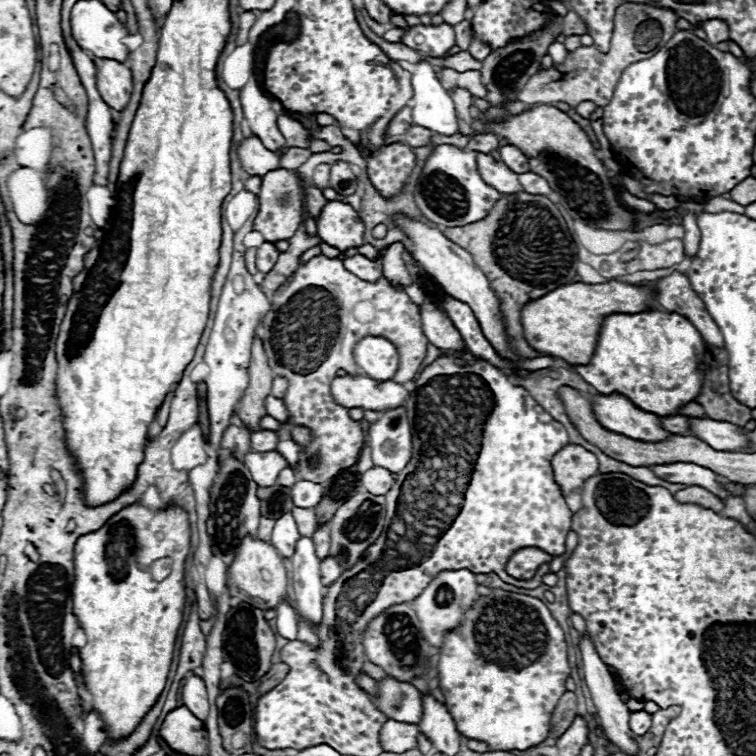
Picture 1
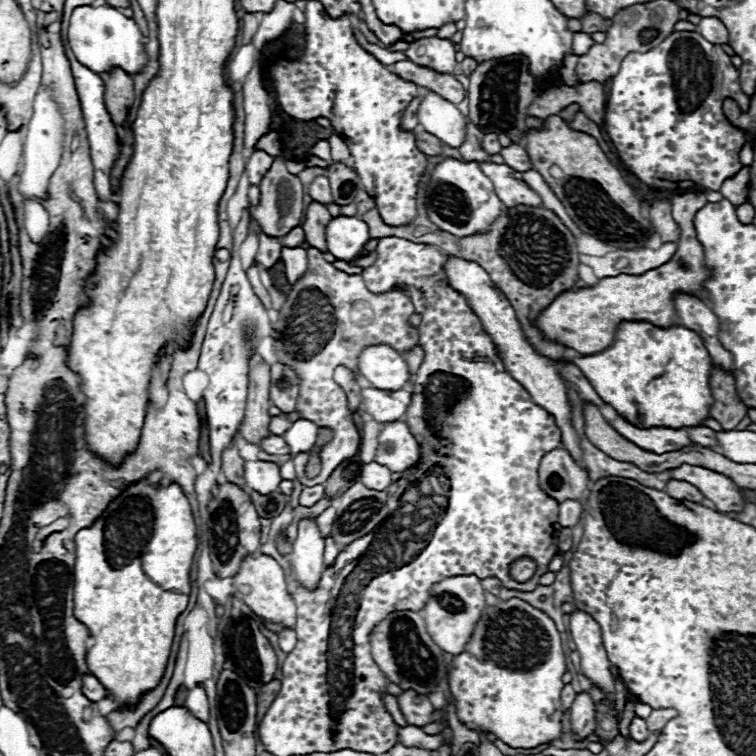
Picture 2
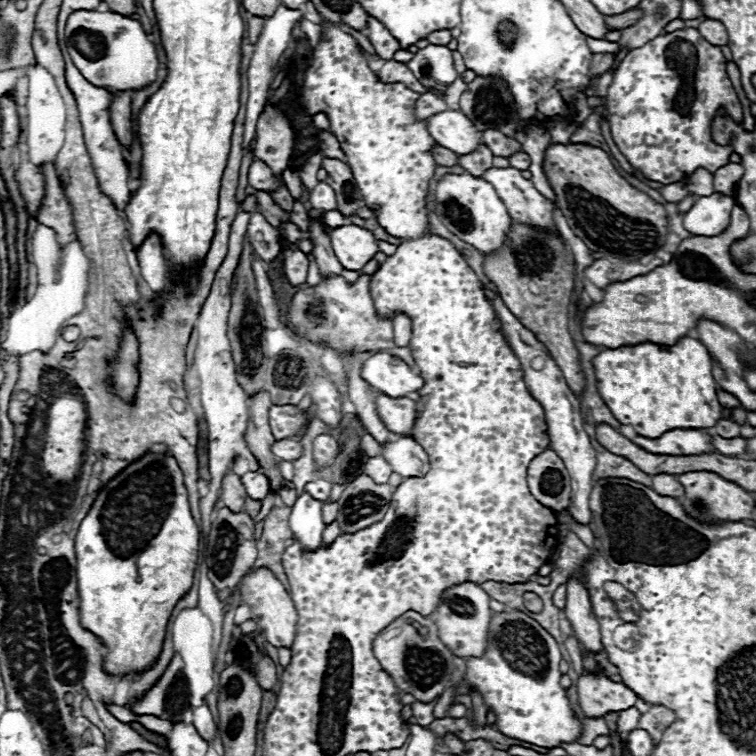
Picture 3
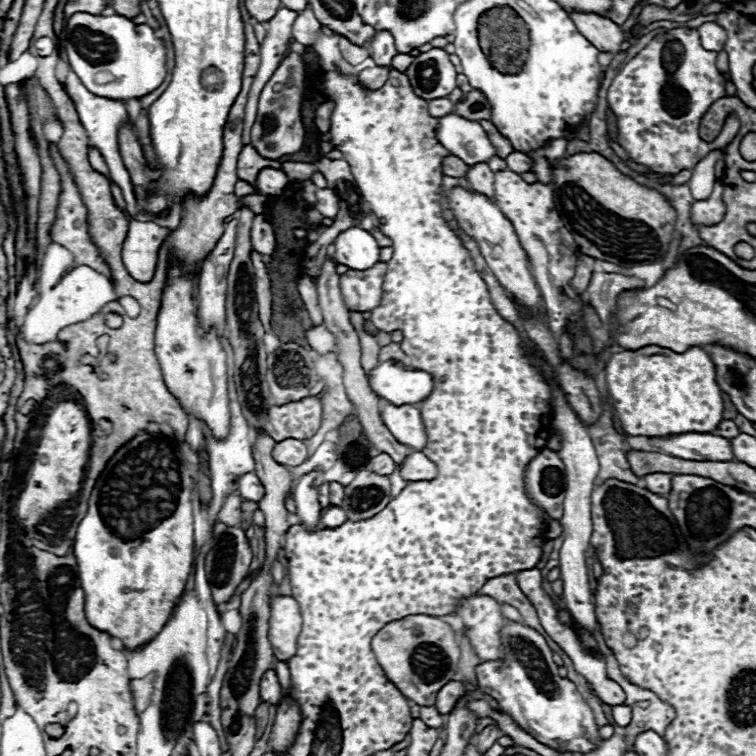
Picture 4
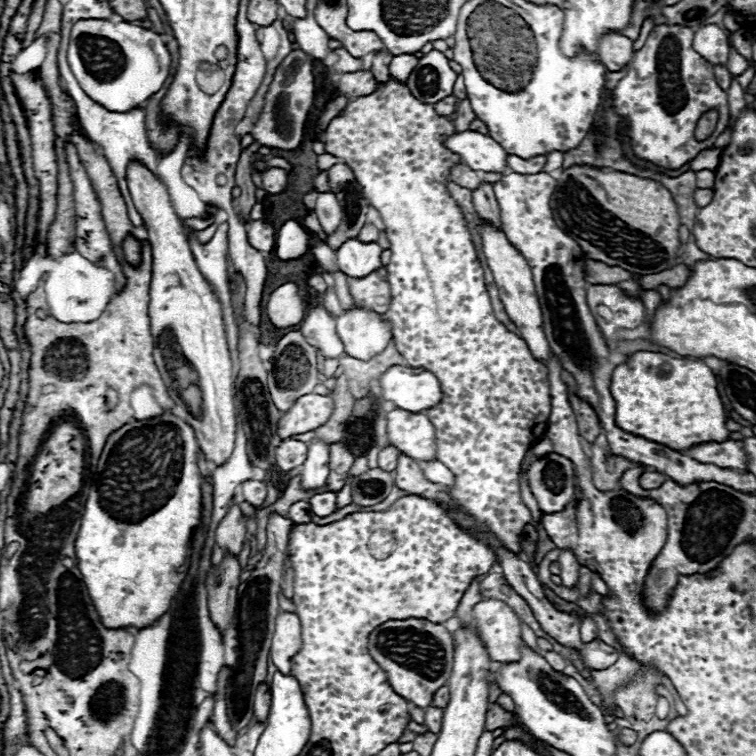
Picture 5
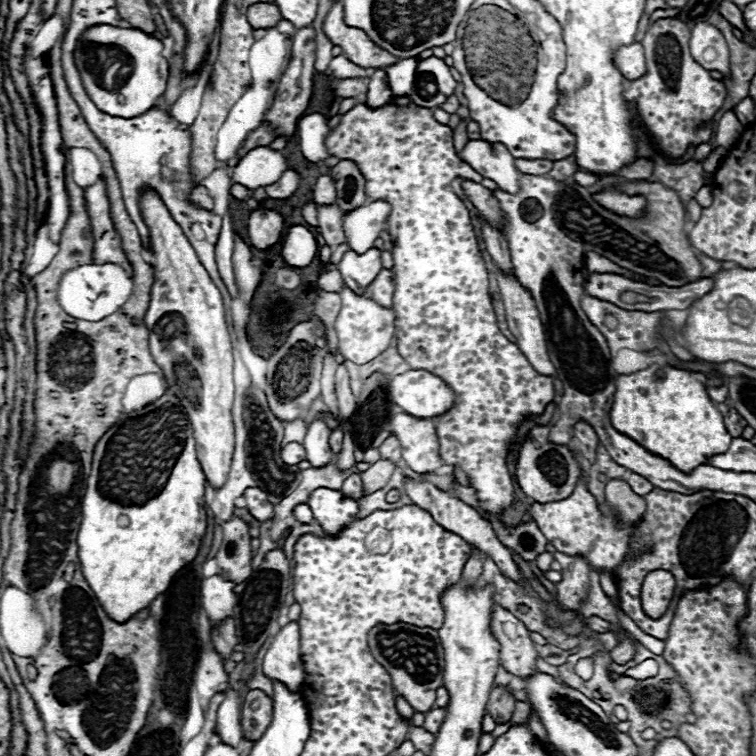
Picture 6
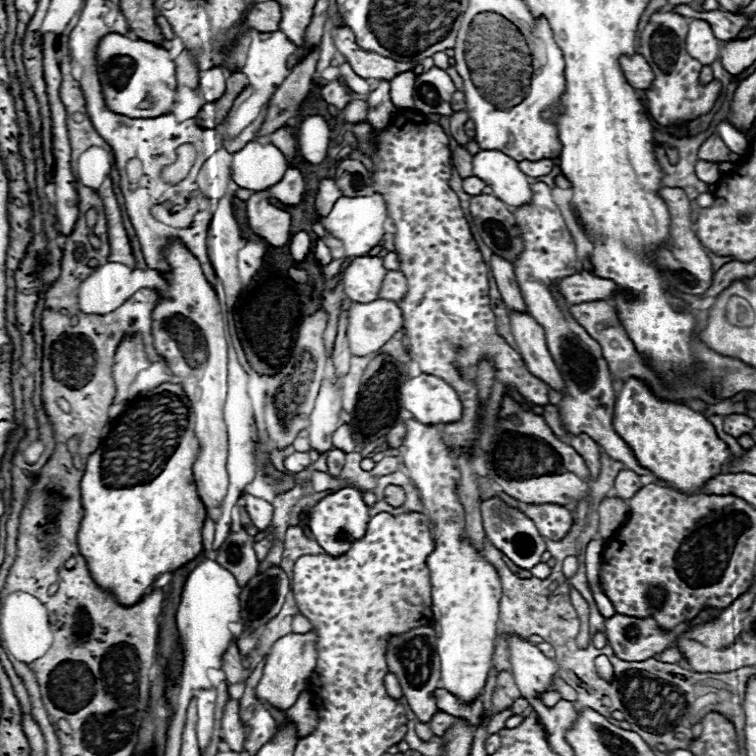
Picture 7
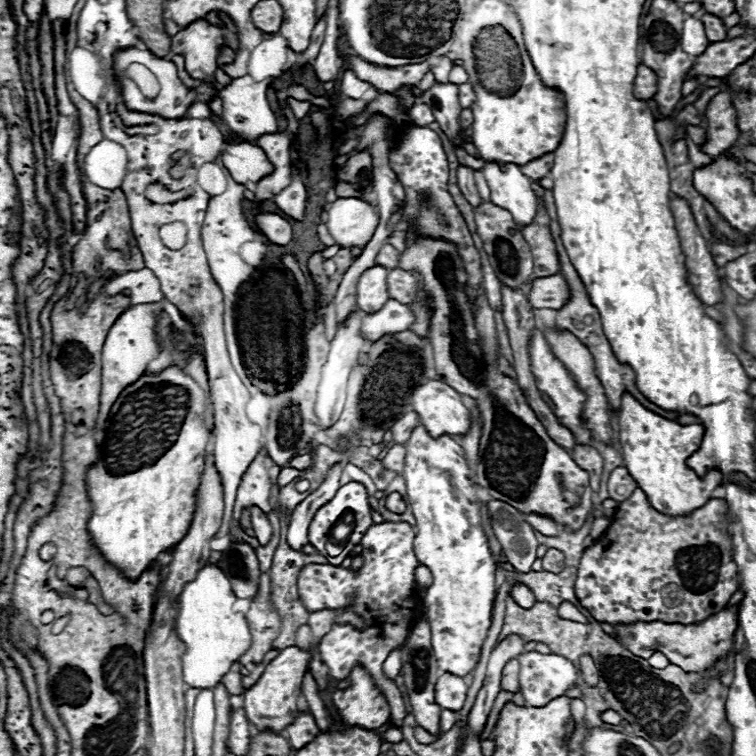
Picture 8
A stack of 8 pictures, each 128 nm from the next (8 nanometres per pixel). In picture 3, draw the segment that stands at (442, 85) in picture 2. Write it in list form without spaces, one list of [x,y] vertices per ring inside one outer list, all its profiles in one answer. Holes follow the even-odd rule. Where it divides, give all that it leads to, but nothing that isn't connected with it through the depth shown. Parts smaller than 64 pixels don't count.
[[[386,60],[384,66],[378,70],[378,76],[384,82],[402,82],[402,84],[410,86],[410,90],[418,90],[418,94],[424,94],[426,92],[426,86],[422,86],[418,82],[418,78],[414,78],[412,70],[404,62]]]

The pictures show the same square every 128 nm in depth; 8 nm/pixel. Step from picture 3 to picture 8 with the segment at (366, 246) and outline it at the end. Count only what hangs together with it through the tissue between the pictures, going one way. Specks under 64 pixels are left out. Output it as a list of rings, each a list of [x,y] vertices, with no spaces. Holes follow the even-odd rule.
[[[380,264],[366,268],[360,274],[356,284],[356,302],[360,310],[376,312],[386,304],[386,300],[390,298],[386,288],[386,276],[388,276],[388,270]]]

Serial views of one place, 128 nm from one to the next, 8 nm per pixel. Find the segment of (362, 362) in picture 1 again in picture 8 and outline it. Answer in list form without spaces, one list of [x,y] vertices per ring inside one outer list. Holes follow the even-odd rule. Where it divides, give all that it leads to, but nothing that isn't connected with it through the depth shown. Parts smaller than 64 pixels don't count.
[[[442,380],[420,384],[412,392],[410,404],[432,436],[466,434],[470,426],[468,408],[462,404],[462,396]]]

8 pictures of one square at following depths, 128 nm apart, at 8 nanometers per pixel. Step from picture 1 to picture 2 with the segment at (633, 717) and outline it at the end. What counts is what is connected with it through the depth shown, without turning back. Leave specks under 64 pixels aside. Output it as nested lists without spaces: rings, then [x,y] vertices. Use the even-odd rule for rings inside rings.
[[[634,718],[632,722],[630,722],[630,736],[634,738],[634,740],[638,740],[638,742],[642,742],[642,740],[646,740],[648,738],[648,726],[646,726],[646,720],[644,718]]]

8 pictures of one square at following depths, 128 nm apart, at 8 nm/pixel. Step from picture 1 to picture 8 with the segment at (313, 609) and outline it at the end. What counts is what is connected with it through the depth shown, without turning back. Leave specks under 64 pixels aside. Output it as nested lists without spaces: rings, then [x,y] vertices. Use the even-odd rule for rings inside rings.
[[[362,312],[350,314],[346,326],[338,328],[336,338],[330,342],[328,362],[322,366],[322,378],[320,378],[320,384],[318,384],[318,398],[316,398],[316,406],[314,406],[314,412],[318,414],[318,426],[322,430],[330,428],[340,418],[344,402],[346,402],[346,382],[348,382],[348,376],[350,376],[354,364],[358,362],[358,358],[362,354],[362,348],[366,344],[366,340],[360,338],[360,334],[358,334],[360,332],[360,318],[362,318]]]

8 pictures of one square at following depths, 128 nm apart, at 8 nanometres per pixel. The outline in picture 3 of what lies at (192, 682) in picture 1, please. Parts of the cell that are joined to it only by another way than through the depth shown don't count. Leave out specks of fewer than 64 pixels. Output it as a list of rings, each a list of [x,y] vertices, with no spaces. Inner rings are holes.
[[[204,702],[202,706],[198,706],[198,708],[194,708],[194,718],[192,718],[192,722],[194,722],[196,730],[200,732],[200,736],[210,744],[212,738],[214,738],[214,734],[216,734],[216,724],[214,724],[214,720],[212,720],[212,714],[210,714],[206,702]]]

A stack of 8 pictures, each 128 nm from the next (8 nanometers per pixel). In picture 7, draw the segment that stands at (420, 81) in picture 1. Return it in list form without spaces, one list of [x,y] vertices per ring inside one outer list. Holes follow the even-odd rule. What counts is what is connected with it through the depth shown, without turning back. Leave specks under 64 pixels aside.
[[[482,150],[472,156],[472,174],[482,178],[498,200],[510,208],[524,206],[532,198],[528,176],[518,168],[518,162],[500,150]]]

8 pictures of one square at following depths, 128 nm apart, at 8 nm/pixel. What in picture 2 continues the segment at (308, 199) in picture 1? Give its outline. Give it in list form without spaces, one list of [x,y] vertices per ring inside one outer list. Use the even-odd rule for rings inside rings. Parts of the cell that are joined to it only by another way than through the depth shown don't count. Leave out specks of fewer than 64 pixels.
[[[310,202],[306,208],[306,220],[302,224],[306,240],[318,250],[326,250],[326,226],[330,222],[330,212],[320,202]]]

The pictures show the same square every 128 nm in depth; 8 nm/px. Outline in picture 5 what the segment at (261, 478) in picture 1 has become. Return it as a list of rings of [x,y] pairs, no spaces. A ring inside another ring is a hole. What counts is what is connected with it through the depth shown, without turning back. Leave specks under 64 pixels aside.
[[[246,480],[246,482],[242,482],[242,494],[248,504],[260,508],[266,500],[266,484],[258,482],[258,480]]]

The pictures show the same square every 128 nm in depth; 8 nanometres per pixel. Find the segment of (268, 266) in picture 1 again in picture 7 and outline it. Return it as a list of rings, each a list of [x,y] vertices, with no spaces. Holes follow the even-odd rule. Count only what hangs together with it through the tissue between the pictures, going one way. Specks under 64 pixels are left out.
[[[268,190],[256,192],[246,202],[248,224],[256,236],[272,246],[284,246],[290,240],[290,214],[268,202]]]

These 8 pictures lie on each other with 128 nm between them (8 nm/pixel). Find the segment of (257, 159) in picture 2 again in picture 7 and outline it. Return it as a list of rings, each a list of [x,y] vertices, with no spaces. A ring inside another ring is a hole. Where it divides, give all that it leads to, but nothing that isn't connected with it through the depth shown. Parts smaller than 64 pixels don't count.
[[[288,168],[284,178],[278,184],[270,186],[270,194],[284,204],[296,206],[302,200],[302,194],[304,194],[302,172],[298,168]]]

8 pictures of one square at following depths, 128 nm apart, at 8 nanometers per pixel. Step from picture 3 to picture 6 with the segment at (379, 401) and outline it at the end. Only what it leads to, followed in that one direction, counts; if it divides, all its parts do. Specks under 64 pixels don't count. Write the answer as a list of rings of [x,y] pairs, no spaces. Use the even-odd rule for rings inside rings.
[[[406,412],[390,418],[390,432],[398,438],[402,448],[402,460],[418,474],[434,472],[444,466],[440,458],[440,444],[436,426],[428,418],[414,418]]]

